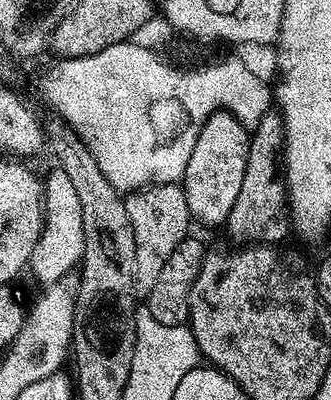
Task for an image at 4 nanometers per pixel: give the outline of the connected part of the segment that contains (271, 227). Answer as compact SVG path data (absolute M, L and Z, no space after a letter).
M272 110L257 122L250 133L249 158L245 158L245 179L237 193L237 202L229 210L225 231L235 242L283 242L287 231L292 231L291 210L287 199L287 186L281 175L281 153L285 147L287 131L282 115Z

